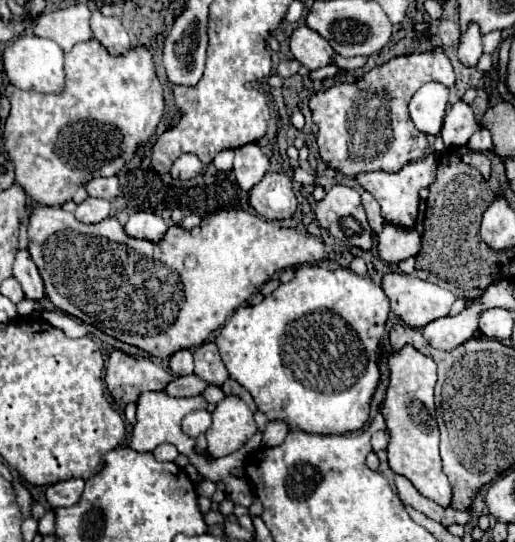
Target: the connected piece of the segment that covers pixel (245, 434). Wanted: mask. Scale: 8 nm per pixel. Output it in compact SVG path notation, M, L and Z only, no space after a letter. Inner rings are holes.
M226 396L212 412L212 426L206 432L208 452L216 458L228 456L242 448L256 430L250 408L238 396Z

